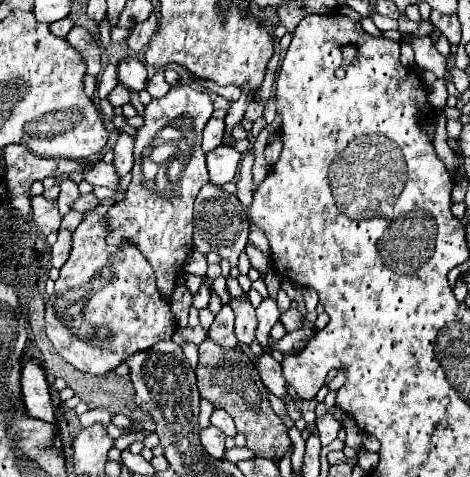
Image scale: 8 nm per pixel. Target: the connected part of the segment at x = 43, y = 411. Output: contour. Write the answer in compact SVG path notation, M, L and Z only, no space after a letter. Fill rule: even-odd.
M25 360L25 364L23 364L21 390L23 390L23 400L25 400L25 408L27 408L29 416L35 416L35 418L47 420L47 422L55 422L45 372L33 360Z

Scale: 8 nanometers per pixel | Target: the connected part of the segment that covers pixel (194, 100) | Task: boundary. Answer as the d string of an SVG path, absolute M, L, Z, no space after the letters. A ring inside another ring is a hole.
M177 80L165 98L153 98L145 104L143 126L137 128L133 138L133 180L125 198L107 210L107 240L111 244L133 244L143 252L155 270L157 290L165 302L171 300L179 270L193 250L193 202L201 186L209 182L201 132L211 112L209 92L183 80Z

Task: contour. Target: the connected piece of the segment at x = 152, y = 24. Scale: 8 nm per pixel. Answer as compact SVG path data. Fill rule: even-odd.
M151 14L149 20L145 20L145 22L141 22L141 24L137 24L133 28L133 32L131 32L129 40L127 40L129 50L135 52L135 54L145 52L151 38L153 38L153 34L155 34L155 30L157 30L157 18L155 18L155 14Z

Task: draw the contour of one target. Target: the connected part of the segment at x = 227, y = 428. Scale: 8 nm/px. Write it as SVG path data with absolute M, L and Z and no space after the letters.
M215 408L213 414L211 414L211 424L221 428L225 432L225 436L235 436L237 430L235 430L235 424L231 420L231 416L223 410L223 408Z

